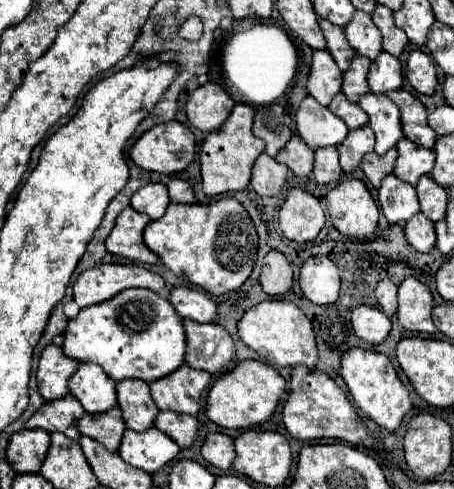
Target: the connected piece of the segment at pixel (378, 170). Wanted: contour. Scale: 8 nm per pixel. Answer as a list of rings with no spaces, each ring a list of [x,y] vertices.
[[[390,149],[386,155],[378,155],[378,153],[368,153],[368,157],[364,157],[362,161],[362,171],[366,173],[366,177],[370,179],[370,183],[378,189],[380,181],[392,173],[394,163],[396,163],[396,149]]]

